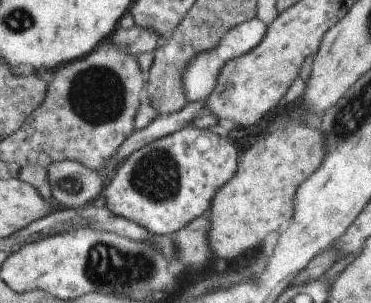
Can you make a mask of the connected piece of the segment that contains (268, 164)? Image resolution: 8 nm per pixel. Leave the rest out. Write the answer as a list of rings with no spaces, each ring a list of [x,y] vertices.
[[[291,121],[275,131],[259,137],[243,155],[237,169],[237,177],[217,191],[211,209],[207,211],[211,221],[209,243],[219,257],[237,257],[243,249],[255,247],[265,231],[279,229],[291,219],[293,191],[317,165],[321,163],[323,143],[319,129],[313,123],[301,125]]]

